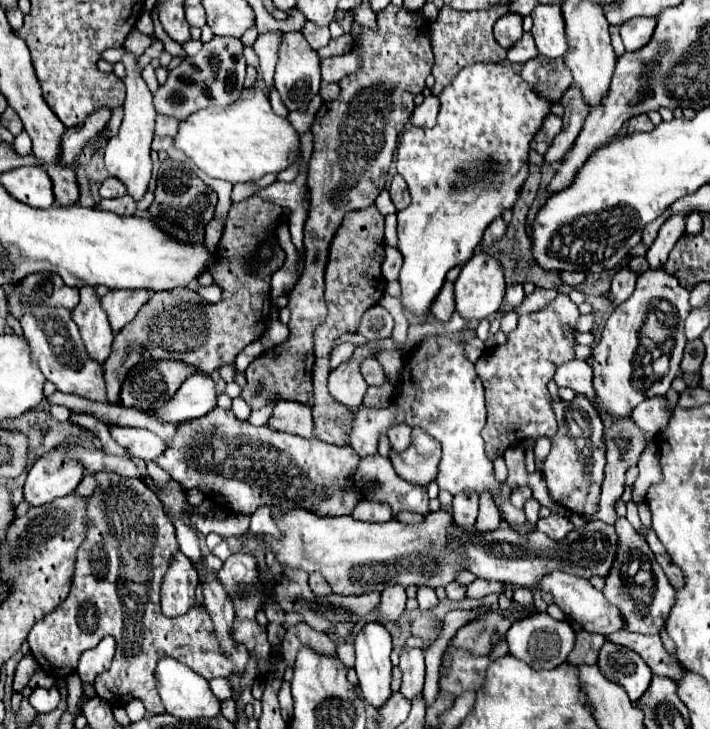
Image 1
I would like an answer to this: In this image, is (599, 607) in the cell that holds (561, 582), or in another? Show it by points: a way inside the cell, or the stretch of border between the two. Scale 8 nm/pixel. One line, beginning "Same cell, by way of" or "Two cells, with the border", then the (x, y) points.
Same cell, by way of (577, 602)

